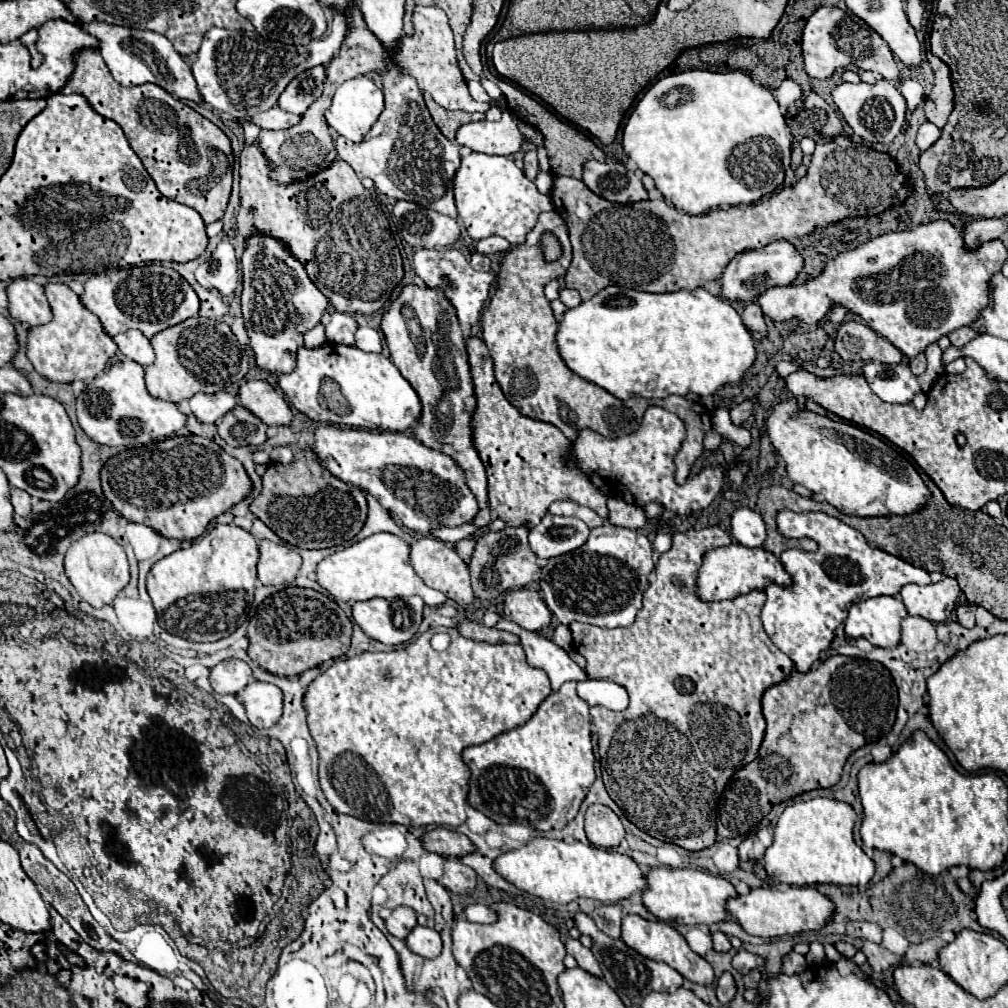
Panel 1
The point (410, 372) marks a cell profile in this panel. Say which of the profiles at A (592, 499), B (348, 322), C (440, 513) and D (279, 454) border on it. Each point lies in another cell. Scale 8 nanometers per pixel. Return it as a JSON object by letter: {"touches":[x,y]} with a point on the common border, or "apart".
{"A":{"touches":[473,430]},"B":"apart","C":{"touches":[458,467]},"D":"apart"}

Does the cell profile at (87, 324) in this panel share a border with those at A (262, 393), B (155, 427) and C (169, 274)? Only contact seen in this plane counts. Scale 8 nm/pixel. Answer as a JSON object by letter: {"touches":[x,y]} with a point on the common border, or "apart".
{"A":"apart","B":{"touches":[102,372]},"C":{"touches":[97,317]}}

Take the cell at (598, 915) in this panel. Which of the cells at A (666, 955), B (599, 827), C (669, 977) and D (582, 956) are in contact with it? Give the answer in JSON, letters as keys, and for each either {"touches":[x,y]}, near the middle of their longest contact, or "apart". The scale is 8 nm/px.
{"A":{"touches":[620,925]},"B":"apart","C":{"touches":[601,929]},"D":"apart"}

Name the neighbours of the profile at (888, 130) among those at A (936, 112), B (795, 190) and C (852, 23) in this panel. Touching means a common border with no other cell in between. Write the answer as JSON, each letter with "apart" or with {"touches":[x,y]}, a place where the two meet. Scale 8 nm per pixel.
{"A":"apart","B":{"touches":[865,145]},"C":{"touches":[888,79]}}

